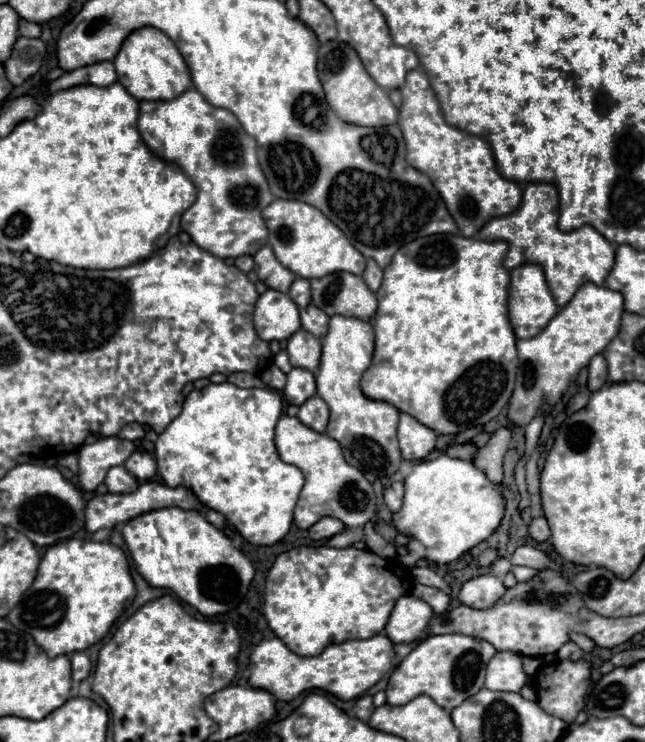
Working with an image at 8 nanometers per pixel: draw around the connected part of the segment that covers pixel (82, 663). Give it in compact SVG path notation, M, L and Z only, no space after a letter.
M75 652L71 656L71 666L73 666L73 680L75 682L85 680L89 676L89 672L91 672L91 660L89 660L89 656L85 652Z

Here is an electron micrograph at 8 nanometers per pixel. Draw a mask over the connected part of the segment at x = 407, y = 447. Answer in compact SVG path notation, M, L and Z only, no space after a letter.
M401 414L397 438L403 460L423 460L435 450L437 444L437 434L409 414Z

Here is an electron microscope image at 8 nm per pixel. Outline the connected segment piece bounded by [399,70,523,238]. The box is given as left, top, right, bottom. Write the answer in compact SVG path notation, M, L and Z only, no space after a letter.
M411 70L401 94L403 104L399 112L399 128L407 144L407 162L431 178L443 196L443 202L447 204L447 210L451 212L459 232L467 238L477 236L479 228L483 228L487 220L515 212L515 208L521 204L523 188L511 180L505 180L497 172L493 152L483 138L449 126L443 120L439 100L429 84L427 74L423 70Z

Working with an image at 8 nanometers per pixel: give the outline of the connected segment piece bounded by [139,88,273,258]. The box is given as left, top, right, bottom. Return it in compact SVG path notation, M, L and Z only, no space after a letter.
M195 88L183 92L175 100L157 100L141 102L139 108L139 134L145 144L161 160L177 164L197 188L195 204L181 216L181 228L193 238L197 246L219 256L219 258L237 258L243 254L255 254L263 244L267 244L267 226L261 216L261 210L273 202L267 180L257 162L257 144L247 132L243 132L239 120L225 110L211 106Z

